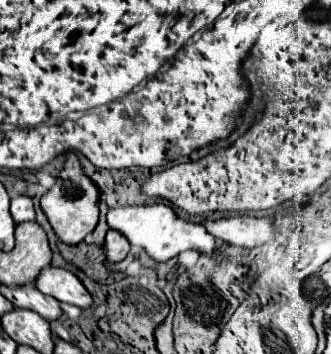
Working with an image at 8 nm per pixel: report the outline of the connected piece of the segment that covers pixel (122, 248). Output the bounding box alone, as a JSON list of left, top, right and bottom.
[104,231,130,263]

